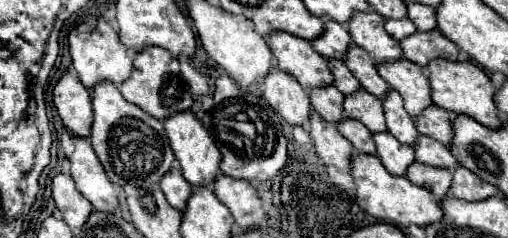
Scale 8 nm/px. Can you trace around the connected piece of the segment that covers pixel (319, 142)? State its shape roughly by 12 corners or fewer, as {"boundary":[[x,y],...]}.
{"boundary":[[318,112],[310,136],[326,166],[350,172],[352,144]]}

